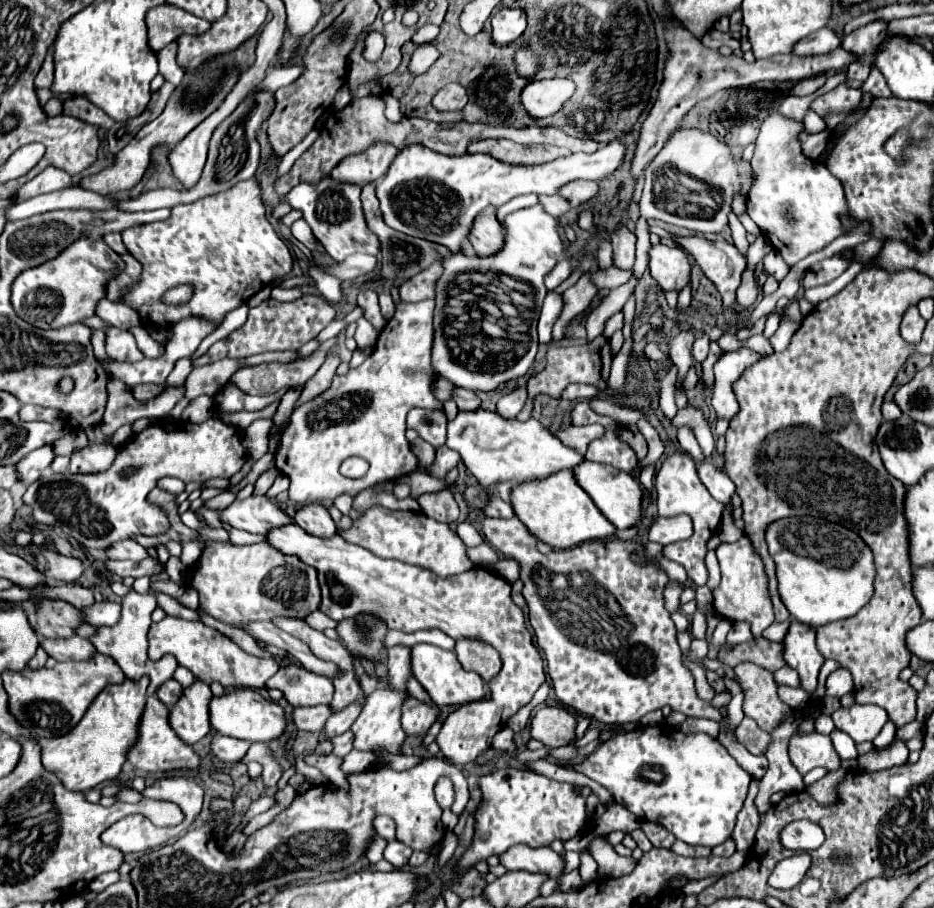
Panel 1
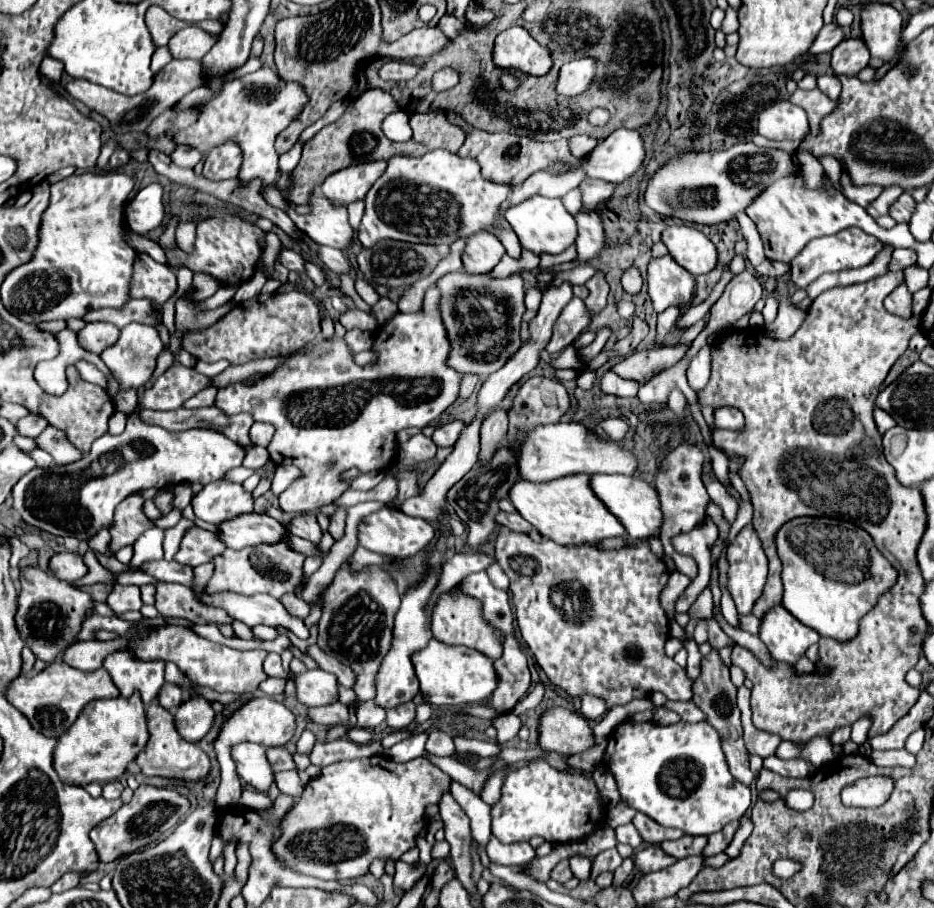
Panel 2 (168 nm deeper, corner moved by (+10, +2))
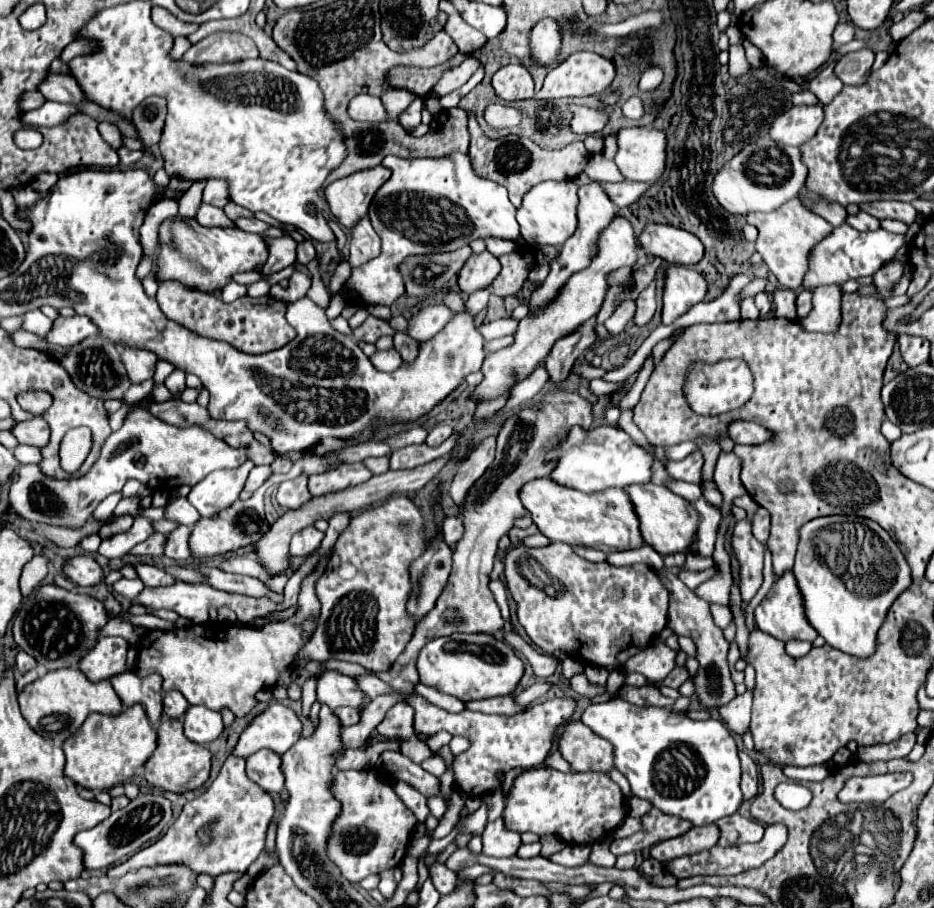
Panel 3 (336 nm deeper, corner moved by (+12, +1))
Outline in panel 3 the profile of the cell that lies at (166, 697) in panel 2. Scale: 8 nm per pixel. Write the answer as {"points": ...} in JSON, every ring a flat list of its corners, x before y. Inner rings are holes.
{"points":[[169,691,165,693,165,699,163,699,163,713,167,717,173,717,173,719,179,719,185,715,185,711,189,709,189,703,185,701,185,697,181,697,181,693,177,691]]}

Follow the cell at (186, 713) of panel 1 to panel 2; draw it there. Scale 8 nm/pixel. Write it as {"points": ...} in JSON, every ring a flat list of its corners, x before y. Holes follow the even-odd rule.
{"points":[[193,696,187,698,175,714,175,728,187,742,199,742,213,724,213,708,211,704,201,698]]}

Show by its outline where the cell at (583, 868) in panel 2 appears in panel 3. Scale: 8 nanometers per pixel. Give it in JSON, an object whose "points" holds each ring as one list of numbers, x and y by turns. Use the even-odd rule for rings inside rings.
{"points":[[567,845,563,851,549,857,549,861,565,867,577,867,585,864,591,853,591,845]]}

